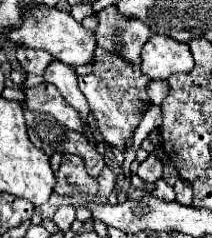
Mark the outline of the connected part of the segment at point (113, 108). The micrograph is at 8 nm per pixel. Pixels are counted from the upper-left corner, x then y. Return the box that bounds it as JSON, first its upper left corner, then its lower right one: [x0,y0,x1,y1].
[78,46,150,150]

